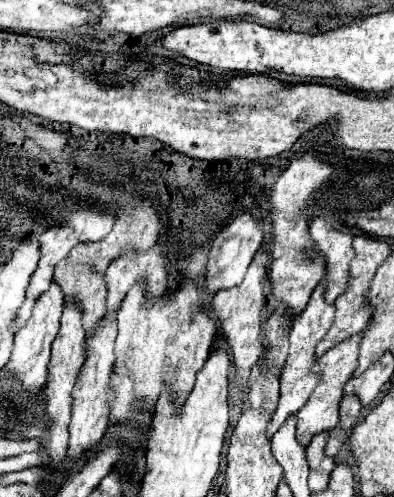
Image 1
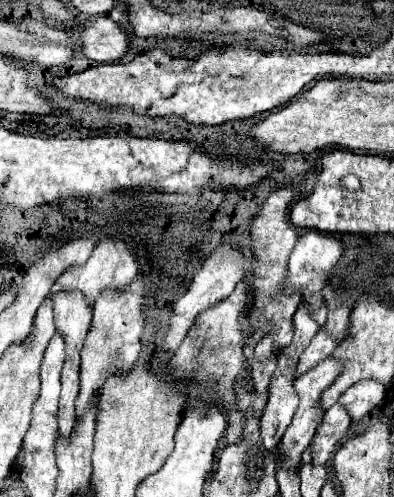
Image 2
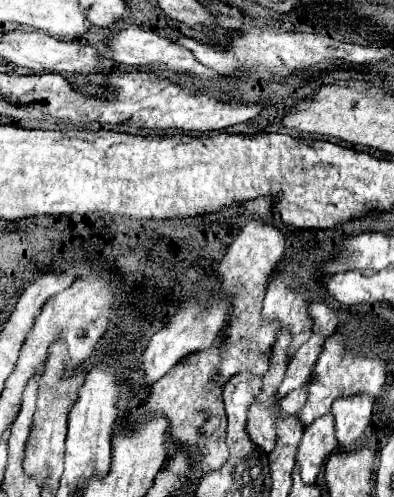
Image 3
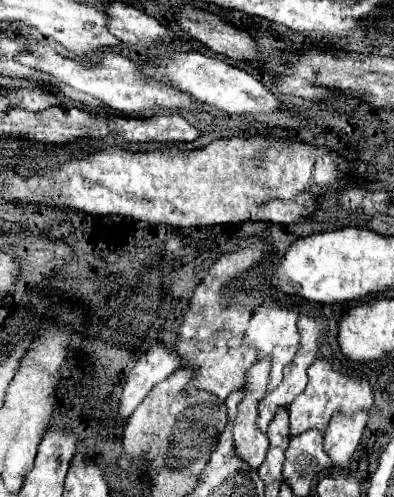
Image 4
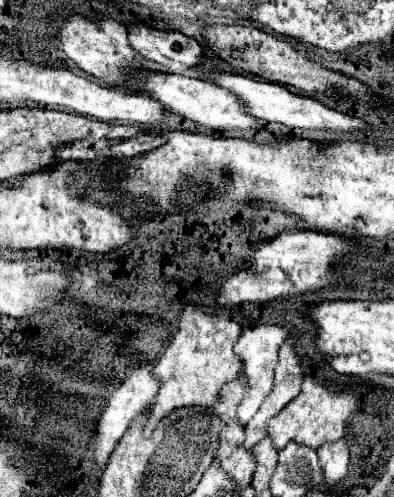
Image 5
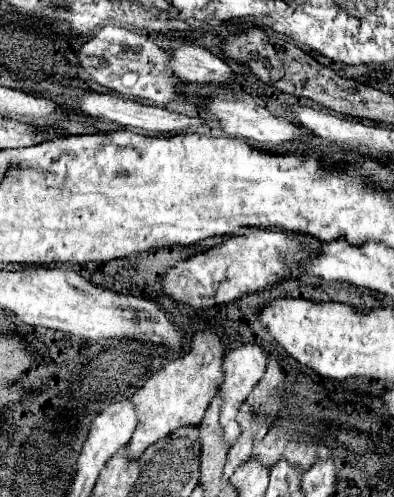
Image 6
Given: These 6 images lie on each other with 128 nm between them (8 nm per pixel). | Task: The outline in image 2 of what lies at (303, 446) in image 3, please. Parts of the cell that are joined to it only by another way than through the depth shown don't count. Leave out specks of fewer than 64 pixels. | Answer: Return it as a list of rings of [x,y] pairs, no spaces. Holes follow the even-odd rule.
[[[334,404],[326,410],[324,422],[320,424],[314,440],[312,440],[312,462],[326,464],[336,452],[338,444],[346,438],[350,430],[350,416],[342,404]]]

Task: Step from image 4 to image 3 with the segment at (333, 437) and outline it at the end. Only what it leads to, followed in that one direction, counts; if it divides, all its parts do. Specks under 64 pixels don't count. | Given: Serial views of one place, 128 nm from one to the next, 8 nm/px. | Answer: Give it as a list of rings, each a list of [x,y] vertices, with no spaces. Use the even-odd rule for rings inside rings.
[[[356,394],[338,398],[332,404],[332,412],[336,418],[336,438],[340,446],[348,446],[364,432],[372,418],[374,398],[368,394]]]

